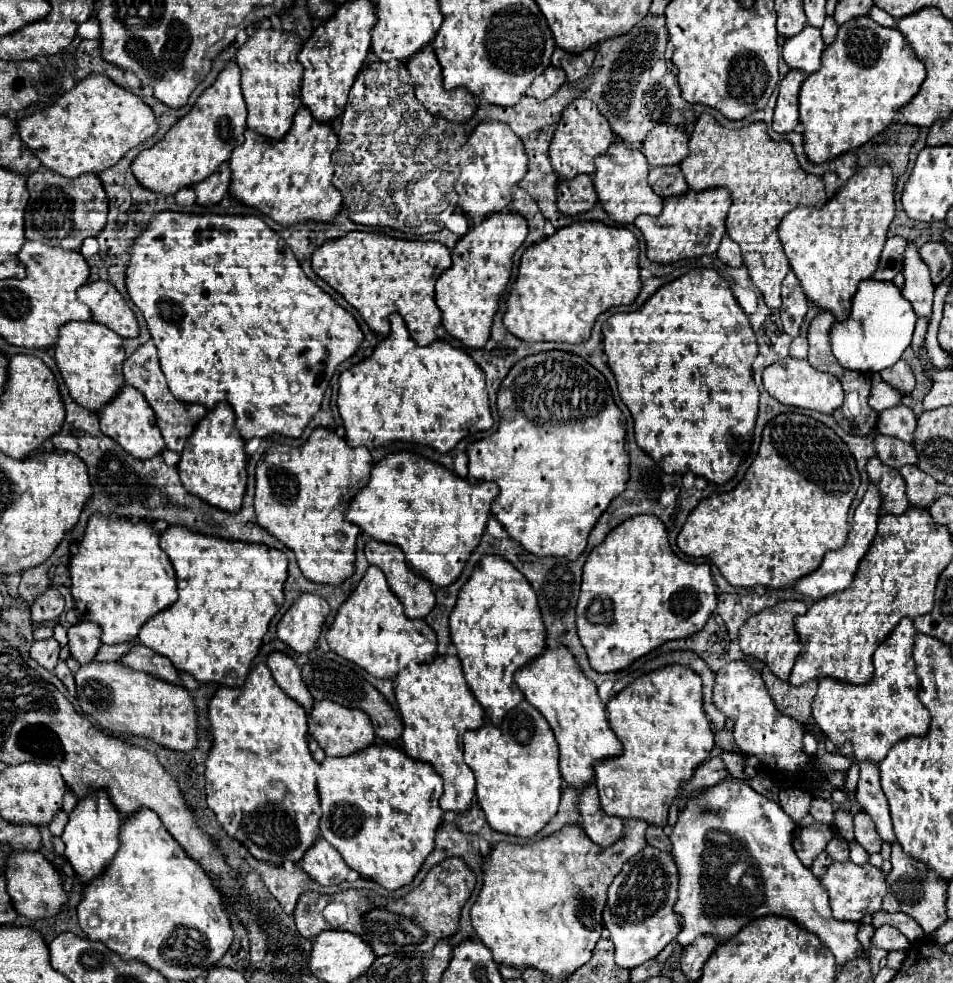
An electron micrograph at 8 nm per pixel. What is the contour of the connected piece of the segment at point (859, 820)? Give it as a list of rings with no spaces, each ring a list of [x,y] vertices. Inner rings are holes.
[[[867,813],[855,815],[855,839],[869,855],[881,851],[883,841],[879,839],[879,833],[875,831],[875,825]]]

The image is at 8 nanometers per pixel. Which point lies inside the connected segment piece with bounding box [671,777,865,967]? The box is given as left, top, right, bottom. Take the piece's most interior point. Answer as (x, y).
(742, 827)

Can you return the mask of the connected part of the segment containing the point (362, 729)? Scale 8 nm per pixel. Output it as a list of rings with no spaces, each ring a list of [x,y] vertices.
[[[317,701],[311,715],[309,715],[309,731],[315,737],[315,741],[323,747],[323,751],[331,757],[345,757],[357,751],[363,751],[365,747],[373,745],[375,733],[371,727],[371,719],[359,709],[347,709],[339,703],[331,701]]]

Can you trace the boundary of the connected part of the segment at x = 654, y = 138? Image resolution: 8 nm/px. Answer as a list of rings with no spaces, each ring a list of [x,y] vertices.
[[[659,125],[651,129],[645,143],[641,145],[643,155],[647,157],[649,167],[679,165],[687,157],[689,137],[683,129],[675,125]]]

